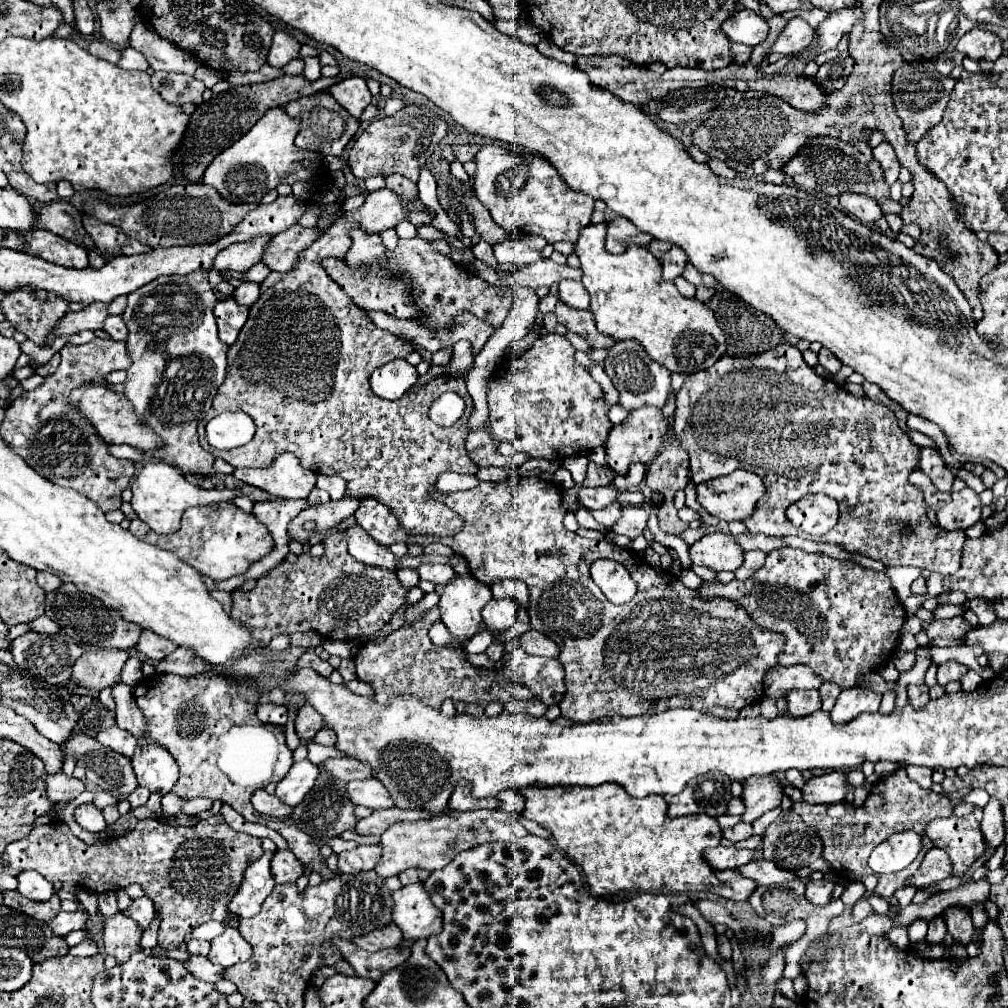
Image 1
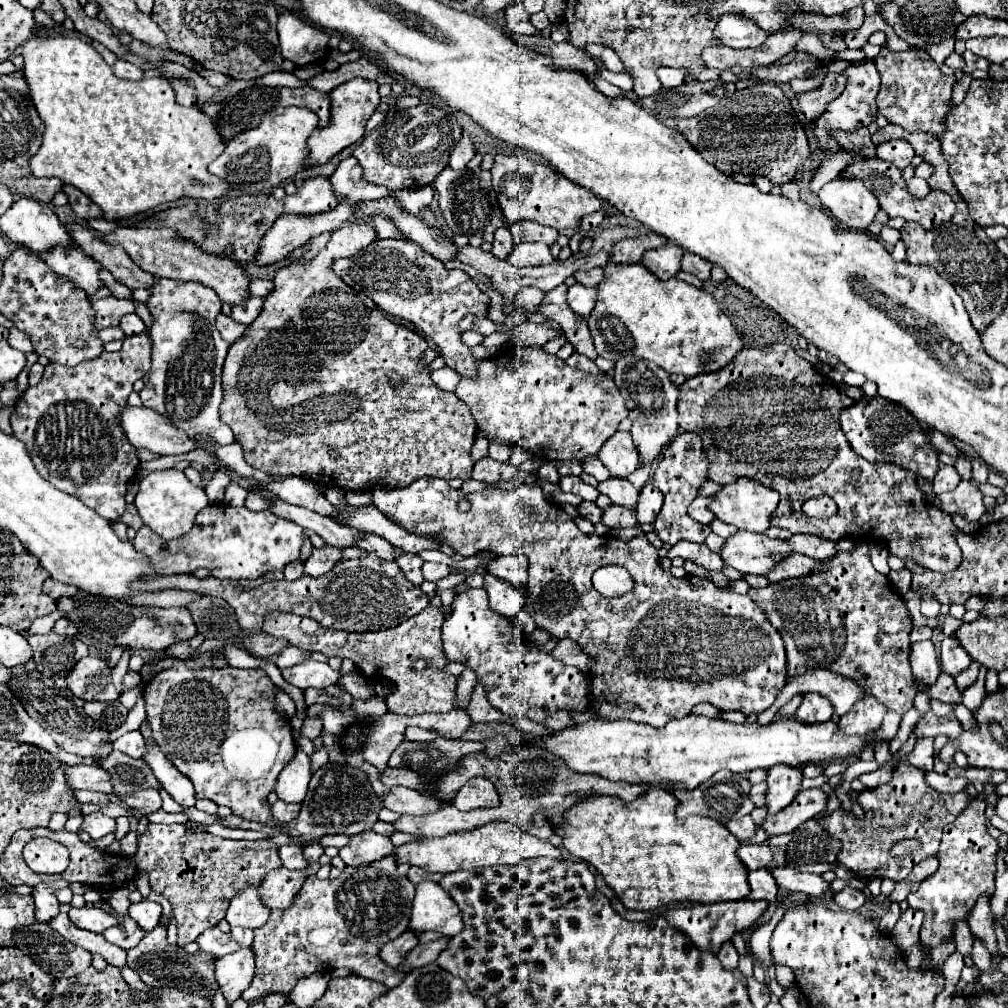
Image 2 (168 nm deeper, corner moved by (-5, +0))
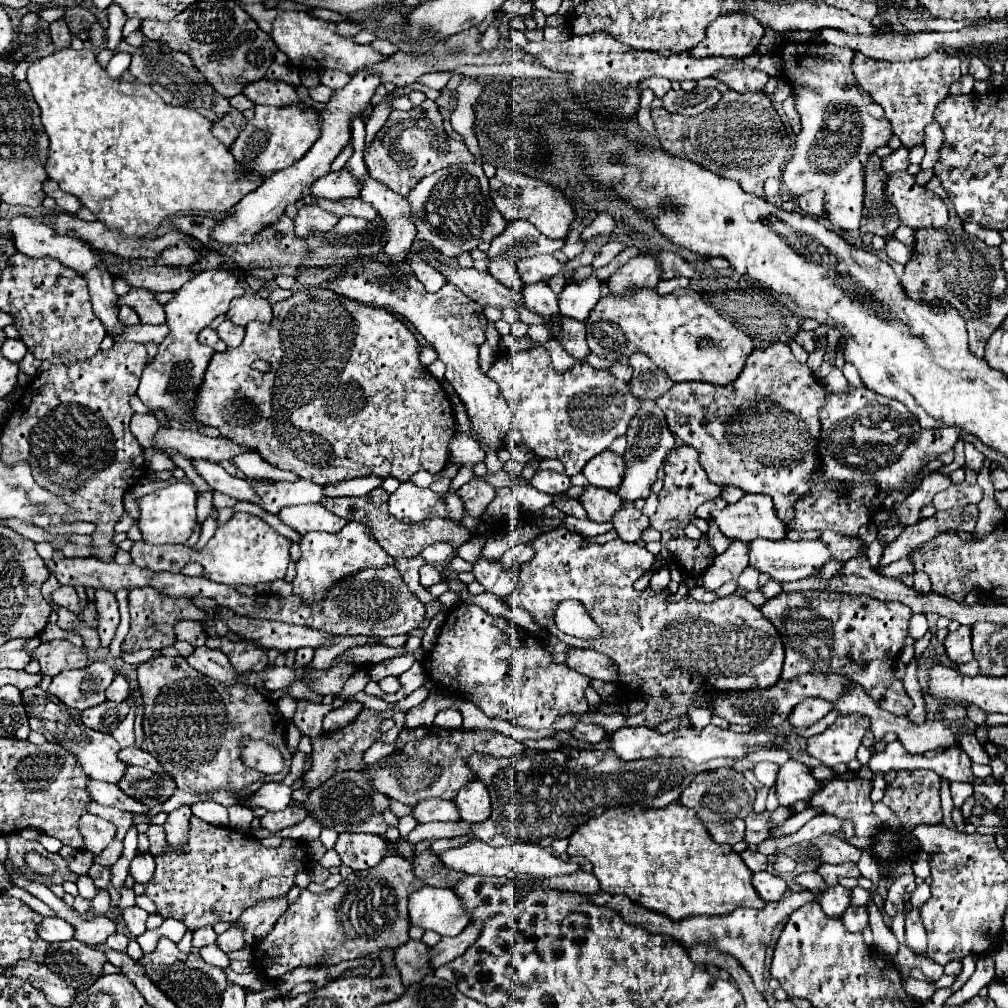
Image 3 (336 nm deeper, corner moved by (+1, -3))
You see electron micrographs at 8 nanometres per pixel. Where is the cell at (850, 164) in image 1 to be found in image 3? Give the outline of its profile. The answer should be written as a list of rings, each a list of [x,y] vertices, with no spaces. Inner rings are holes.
[[[894,172],[884,182],[886,200],[900,212],[900,224],[910,228],[944,228],[948,222],[948,208],[936,196],[926,192],[906,172]]]

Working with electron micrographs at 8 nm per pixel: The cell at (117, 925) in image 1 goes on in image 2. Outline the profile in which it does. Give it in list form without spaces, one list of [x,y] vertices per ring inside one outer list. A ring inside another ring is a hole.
[[[158,925],[150,933],[146,933],[146,937],[134,949],[128,951],[128,967],[138,971],[140,979],[150,987],[180,987],[180,991],[196,991],[198,995],[202,993],[204,997],[212,999],[218,989],[218,983],[214,979],[214,957],[204,951],[188,957],[184,949],[176,951],[176,947],[166,945],[162,949],[162,941],[166,943],[166,931],[162,929],[162,925]]]

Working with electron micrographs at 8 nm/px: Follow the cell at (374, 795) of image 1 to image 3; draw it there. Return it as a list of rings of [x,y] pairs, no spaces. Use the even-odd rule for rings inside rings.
[[[428,798],[428,800],[416,802],[412,808],[412,816],[418,822],[434,822],[434,820],[456,822],[460,820],[458,808],[450,800],[442,800],[442,798]]]

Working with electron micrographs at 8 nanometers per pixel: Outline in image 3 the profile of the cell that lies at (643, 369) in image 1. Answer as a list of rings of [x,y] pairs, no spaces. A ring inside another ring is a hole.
[[[640,398],[640,408],[638,412],[632,416],[630,426],[628,426],[628,448],[624,452],[626,458],[626,474],[622,484],[618,486],[618,496],[624,502],[634,502],[636,498],[646,498],[650,494],[650,486],[656,480],[656,472],[664,462],[664,456],[676,446],[676,438],[674,434],[668,430],[666,424],[666,416],[664,412],[658,408],[658,404],[654,400],[646,400]]]

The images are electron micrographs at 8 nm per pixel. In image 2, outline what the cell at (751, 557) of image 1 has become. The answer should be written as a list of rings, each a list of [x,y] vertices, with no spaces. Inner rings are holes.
[[[794,553],[786,561],[782,561],[772,573],[768,573],[768,579],[770,581],[782,581],[782,579],[804,577],[804,575],[812,575],[814,571],[820,571],[822,567],[824,567],[822,561],[816,561],[816,559],[802,555],[802,553]]]

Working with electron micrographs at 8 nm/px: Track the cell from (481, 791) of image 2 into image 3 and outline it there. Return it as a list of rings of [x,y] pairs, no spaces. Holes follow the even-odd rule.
[[[480,780],[462,786],[454,804],[460,810],[460,818],[466,822],[482,822],[490,816],[490,796]]]

